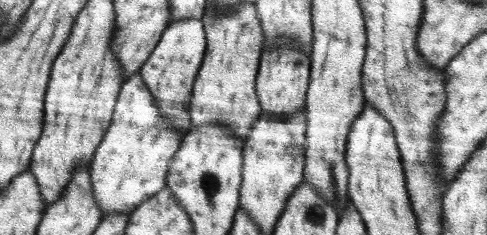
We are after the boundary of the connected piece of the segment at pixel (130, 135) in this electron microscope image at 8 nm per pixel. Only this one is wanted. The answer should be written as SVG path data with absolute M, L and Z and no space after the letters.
M139 71L135 72L135 75L125 78L125 83L118 96L117 107L114 108L113 123L94 153L94 159L91 161L89 169L93 196L95 196L95 202L99 204L99 208L103 210L103 217L107 217L107 214L113 214L113 212L130 214L139 207L139 204L162 191L166 187L166 177L169 175L171 160L182 147L184 136L185 133L179 128L173 128L170 121L161 114L161 110L157 109L155 97L149 92Z

